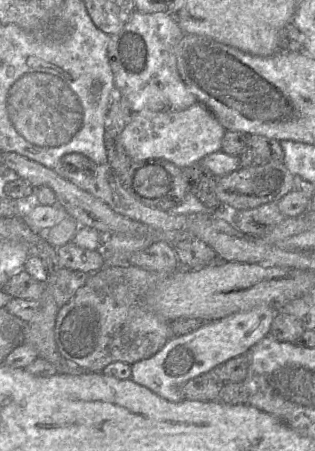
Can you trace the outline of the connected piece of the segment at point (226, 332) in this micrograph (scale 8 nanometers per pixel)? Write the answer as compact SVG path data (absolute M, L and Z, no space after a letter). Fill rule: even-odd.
M260 305L248 311L207 321L193 332L173 336L153 356L133 363L130 378L168 401L181 401L185 399L183 386L187 381L212 371L231 358L247 354L256 343L268 336L276 313L274 307Z

